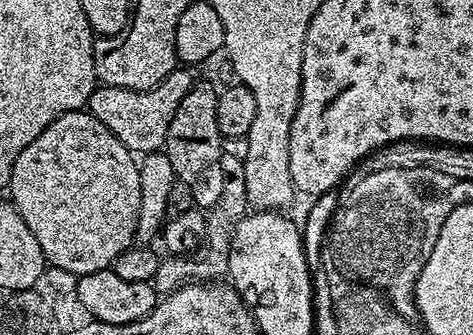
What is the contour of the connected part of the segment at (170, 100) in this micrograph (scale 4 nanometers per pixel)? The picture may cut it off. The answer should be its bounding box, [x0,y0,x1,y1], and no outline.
[89,69,197,156]

